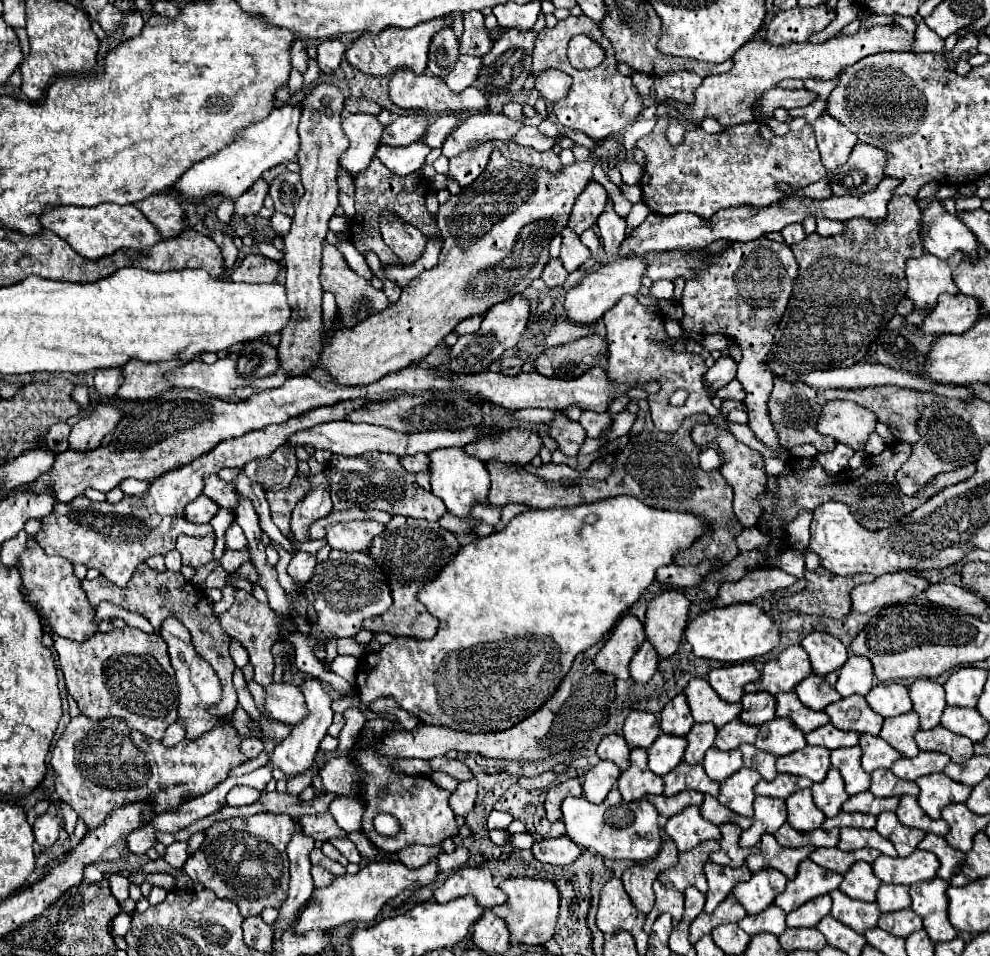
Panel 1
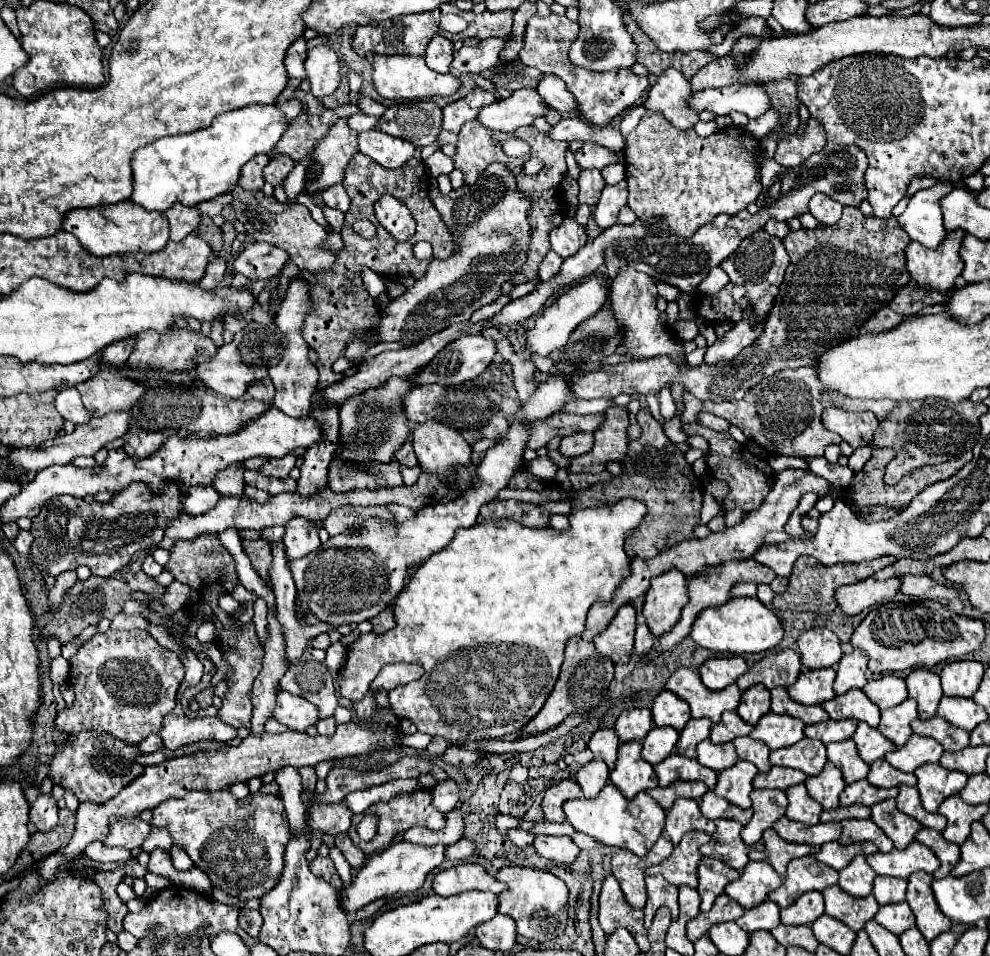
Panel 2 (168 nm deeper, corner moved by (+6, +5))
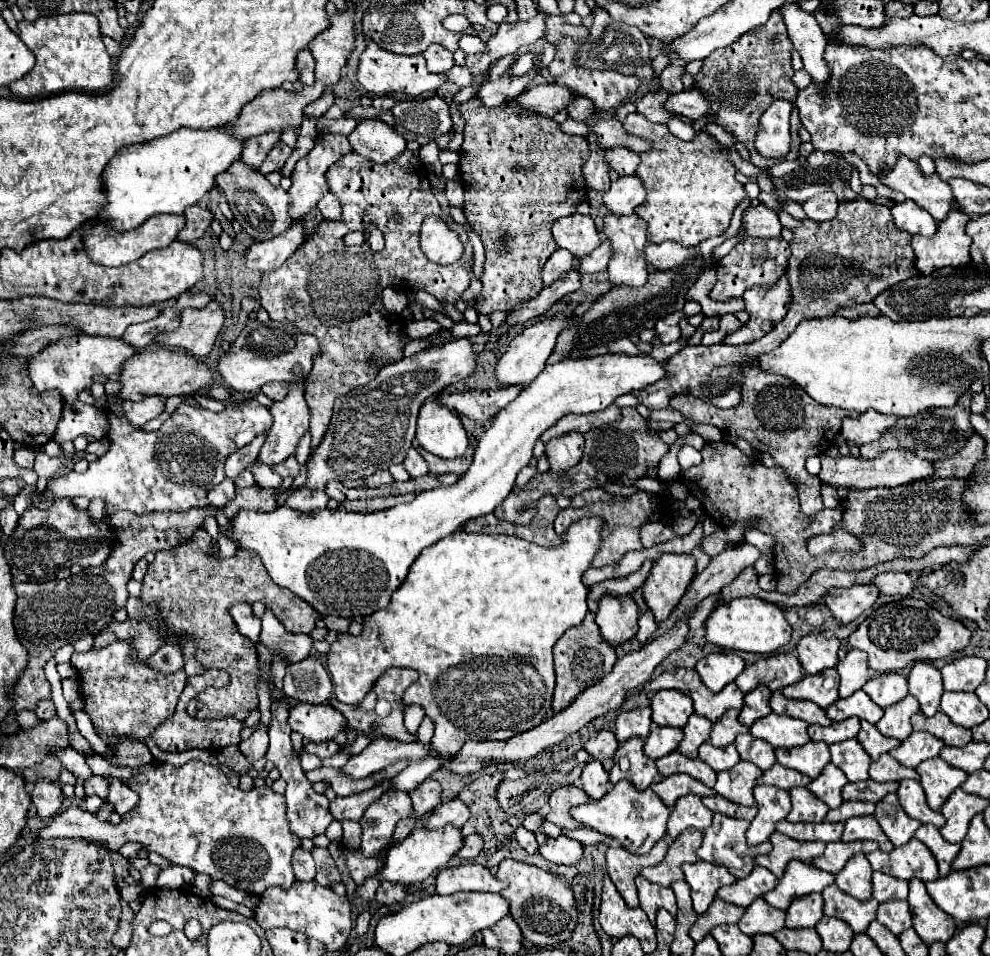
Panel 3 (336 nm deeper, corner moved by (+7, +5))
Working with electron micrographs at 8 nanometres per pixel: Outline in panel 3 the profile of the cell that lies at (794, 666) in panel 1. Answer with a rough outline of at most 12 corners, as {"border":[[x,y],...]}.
{"border":[[791,652],[761,658],[735,684],[749,692],[759,684],[771,692],[805,676]]}

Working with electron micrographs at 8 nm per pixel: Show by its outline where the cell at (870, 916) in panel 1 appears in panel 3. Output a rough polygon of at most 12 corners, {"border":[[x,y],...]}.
{"border":[[835,884],[823,892],[825,916],[867,930],[879,902],[857,900]]}

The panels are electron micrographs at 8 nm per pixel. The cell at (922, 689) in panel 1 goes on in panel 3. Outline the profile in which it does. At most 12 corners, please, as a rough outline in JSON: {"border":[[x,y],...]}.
{"border":[[917,662],[909,674],[909,694],[925,716],[939,710],[941,672]]}

